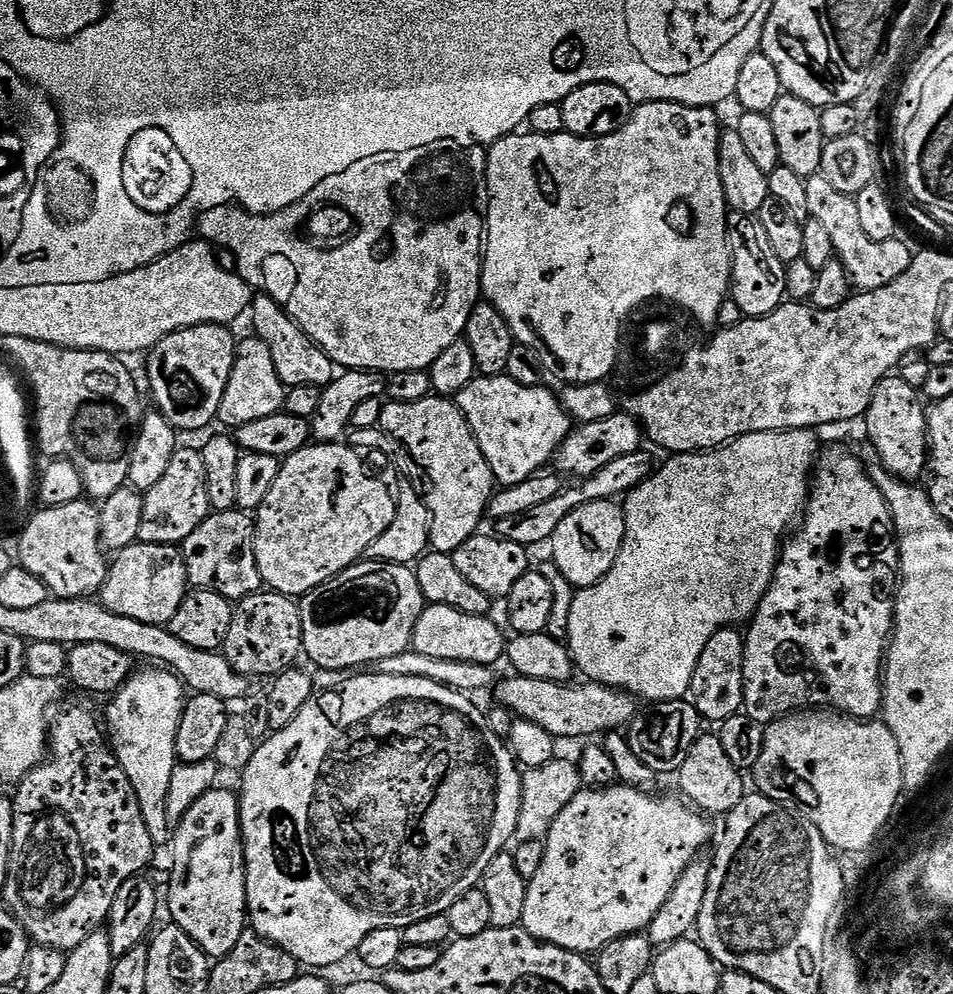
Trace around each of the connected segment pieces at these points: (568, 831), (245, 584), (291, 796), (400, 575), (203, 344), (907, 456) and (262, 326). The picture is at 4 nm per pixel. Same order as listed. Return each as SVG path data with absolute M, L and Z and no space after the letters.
M620 782L610 788L585 787L564 807L562 814L558 814L558 818L552 823L544 840L542 866L538 866L538 874L534 874L534 878L528 881L522 926L534 939L564 948L567 952L581 954L592 952L591 954L596 954L610 942L614 942L623 936L634 936L643 933L648 928L651 920L662 909L666 900L670 898L671 891L674 890L680 876L690 866L692 860L709 847L710 841L714 836L714 830L712 832L711 826L708 825L709 817L707 815L701 814L695 807L685 803L683 799L671 800L668 796L660 795L642 792Z
M243 510L230 512L213 511L186 538L182 545L184 565L188 571L188 582L193 589L217 592L227 600L239 602L245 596L261 591L262 581L256 561L256 542L254 539L254 520Z
M352 674L341 682L337 688L332 688L329 692L313 695L311 700L306 702L306 706L302 706L300 713L294 718L294 722L290 722L290 726L286 726L280 732L272 732L257 747L256 753L245 766L242 775L239 777L240 788L238 787L238 795L240 797L240 825L242 826L242 838L244 839L244 865L246 866L246 902L248 903L248 918L250 921L251 931L262 939L268 941L269 944L276 944L282 950L286 950L295 958L297 965L304 966L309 964L309 969L320 970L316 968L328 968L331 964L340 964L348 955L355 953L359 949L362 938L366 938L366 934L370 934L379 928L399 928L403 930L406 926L414 926L414 922L422 922L422 918L434 918L435 916L443 916L448 913L450 906L454 906L454 902L458 902L458 898L462 898L462 894L469 892L471 888L477 887L483 881L486 866L490 866L490 862L499 852L505 851L509 847L508 839L511 841L516 834L518 826L518 814L522 806L522 772L518 767L516 758L512 754L512 749L501 737L488 728L487 715L475 704L475 699L469 698L465 693L455 692L453 688L448 688L445 684L439 684L433 680L426 678L398 678L397 676L377 676L369 674L369 676L360 676L364 674Z
M365 559L363 562L357 562L351 568L340 572L333 580L328 580L324 584L318 585L314 590L310 590L306 595L299 597L298 605L300 607L302 634L303 634L303 655L309 656L314 663L320 668L329 668L332 672L344 672L349 670L360 670L363 664L374 666L382 658L394 658L394 654L402 654L409 651L412 635L414 634L414 626L418 622L418 618L424 613L426 601L419 589L418 578L415 571L407 564L385 564L382 560Z
M203 324L190 326L162 338L147 353L148 359L148 388L152 391L155 411L164 415L177 433L200 432L208 428L219 417L222 406L222 394L226 394L226 382L230 382L230 374L236 361L236 346L238 336L232 333L231 327L223 324Z
M900 374L885 376L883 382L874 390L866 423L868 436L876 447L876 456L884 463L889 477L905 482L916 482L923 472L925 475L930 464L928 414L925 401L917 388L910 386Z
M256 294L252 297L252 328L255 339L266 342L270 346L270 354L274 358L274 370L278 370L278 378L288 388L298 386L314 386L321 390L328 387L334 379L332 359L292 321L281 305L267 294Z

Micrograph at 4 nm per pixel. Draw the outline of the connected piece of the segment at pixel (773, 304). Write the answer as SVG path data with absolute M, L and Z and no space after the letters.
M732 212L728 217L728 249L732 251L732 283L730 285L731 303L736 303L736 308L744 318L755 318L758 316L769 316L774 309L780 307L786 300L786 274L784 273L785 264L778 258L778 254L774 254L774 250L770 246L770 238L766 238L766 230L762 230L762 222L756 216L743 216L741 212Z

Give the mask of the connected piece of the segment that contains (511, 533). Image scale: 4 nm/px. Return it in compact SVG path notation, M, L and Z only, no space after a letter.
M641 450L634 454L626 454L626 458L618 458L594 475L587 477L588 494L585 496L580 488L572 488L569 492L568 489L561 490L550 502L542 502L542 506L534 506L534 510L526 510L522 514L510 514L510 518L495 521L495 535L506 542L518 542L518 546L529 550L535 549L535 544L547 545L552 539L554 530L558 530L562 518L566 518L566 514L586 503L586 496L588 500L616 500L633 492L642 481L648 479L654 470L654 463L652 464L652 458L646 452Z

